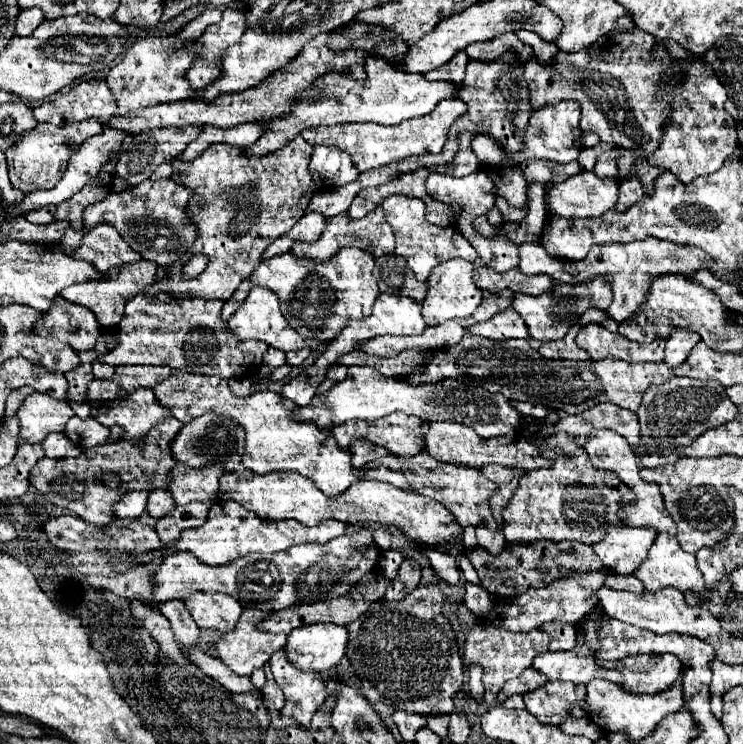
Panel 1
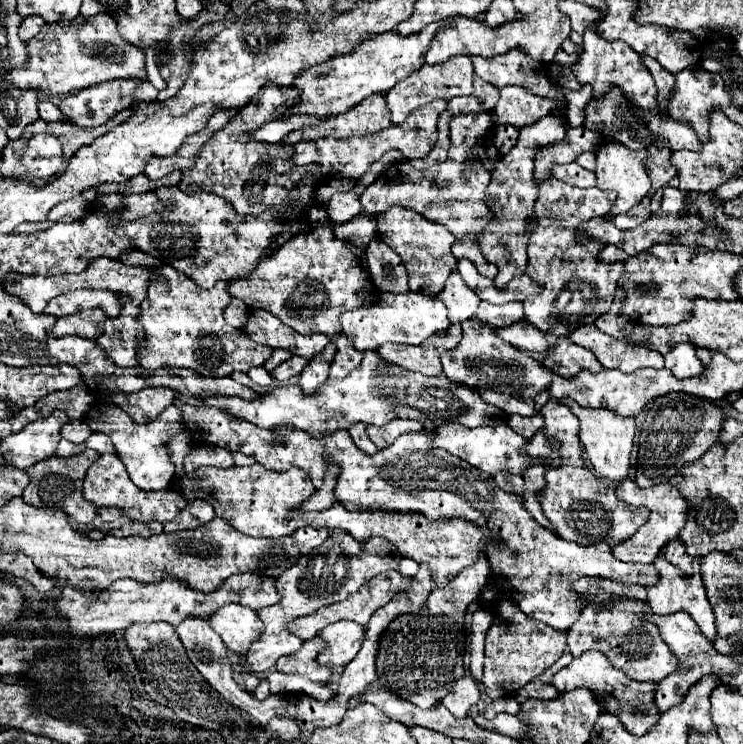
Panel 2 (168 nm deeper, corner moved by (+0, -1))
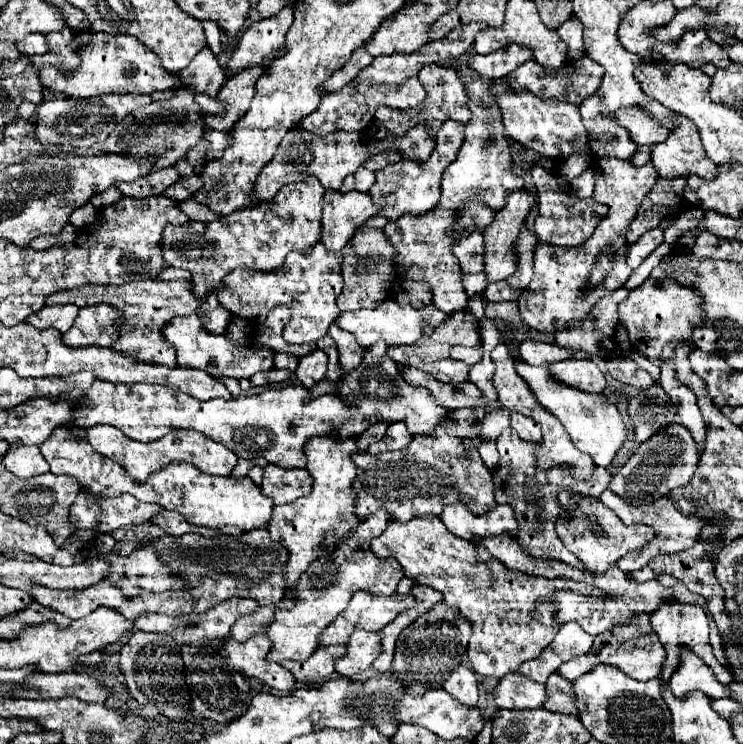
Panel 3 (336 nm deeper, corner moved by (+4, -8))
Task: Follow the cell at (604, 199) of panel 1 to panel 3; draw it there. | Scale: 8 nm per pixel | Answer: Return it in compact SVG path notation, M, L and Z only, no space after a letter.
M540 174L534 184L538 186L538 198L540 198L540 206L538 206L538 216L534 222L534 232L538 236L540 242L544 244L554 244L554 246L580 246L584 244L594 228L598 226L598 222L606 216L608 208L602 206L600 202L596 202L594 198L578 198L574 196L574 192L566 190L566 184L560 182L560 178L556 176L548 176L548 174Z

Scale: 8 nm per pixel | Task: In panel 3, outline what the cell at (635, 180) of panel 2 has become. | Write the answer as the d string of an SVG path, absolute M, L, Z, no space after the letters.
M618 158L598 160L594 174L594 200L604 202L610 210L586 244L576 248L560 248L550 244L538 246L534 254L534 278L518 298L522 318L534 330L556 332L566 328L572 320L584 318L606 290L622 288L632 274L632 268L626 264L624 232L630 228L630 220L634 220L644 196L652 190L660 176L652 162L642 168L634 168L630 162Z

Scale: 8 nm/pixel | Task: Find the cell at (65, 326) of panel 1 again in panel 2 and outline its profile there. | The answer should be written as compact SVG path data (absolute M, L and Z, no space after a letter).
M88 309L82 313L74 313L70 317L58 317L56 325L52 327L54 337L66 337L66 335L78 335L90 341L96 341L98 335L104 331L104 313L100 309Z

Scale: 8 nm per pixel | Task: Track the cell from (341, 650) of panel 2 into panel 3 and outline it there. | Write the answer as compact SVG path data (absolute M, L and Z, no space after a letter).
M356 630L346 644L348 654L336 660L336 672L344 678L352 678L358 672L364 672L372 666L372 662L382 652L382 638L378 632Z

